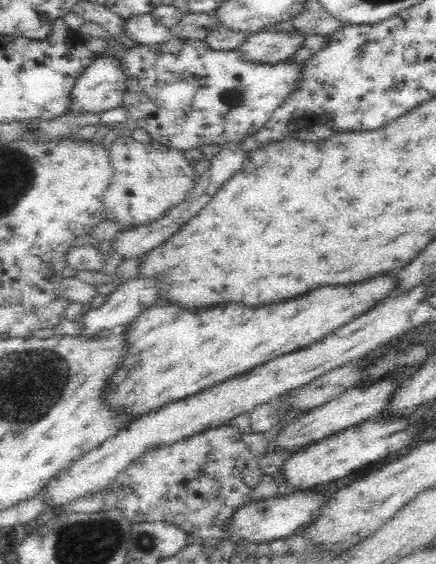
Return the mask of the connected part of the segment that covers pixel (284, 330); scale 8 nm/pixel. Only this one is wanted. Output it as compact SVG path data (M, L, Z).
M389 274L373 276L357 284L317 286L317 290L311 290L309 294L301 294L279 304L261 304L261 308L255 312L253 308L239 304L239 302L221 302L217 306L195 308L195 310L179 306L175 302L169 302L165 306L159 306L157 303L143 310L129 324L127 340L131 348L129 348L127 358L123 360L125 364L121 364L121 368L109 380L105 388L105 394L107 394L105 399L109 400L113 406L117 408L121 406L123 410L127 410L127 415L135 420L151 410L165 406L167 402L193 396L210 386L245 374L255 366L265 364L267 360L279 358L283 354L307 348L309 344L323 340L329 332L335 332L339 326L345 326L345 322L351 322L351 318L357 318L369 312L395 288L397 288L397 280L393 276Z

